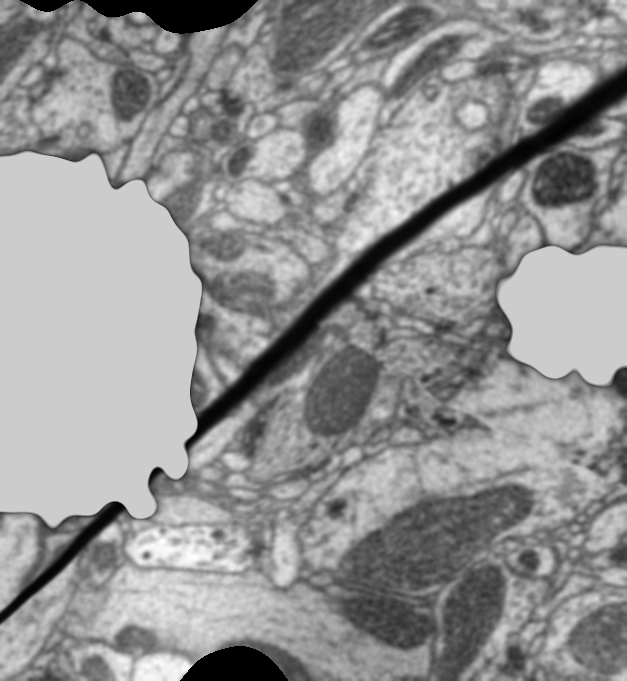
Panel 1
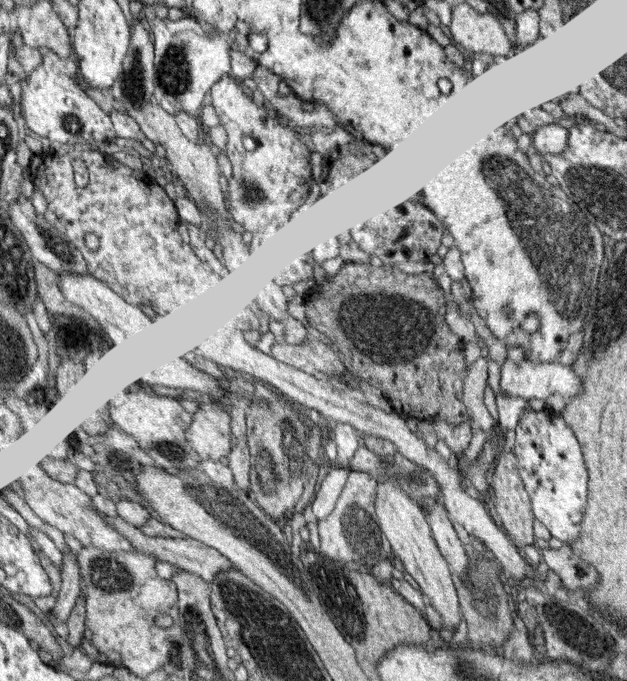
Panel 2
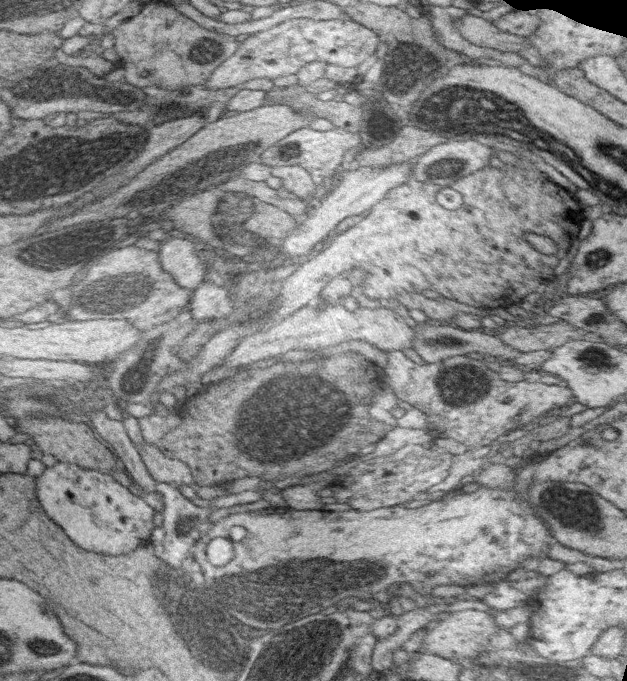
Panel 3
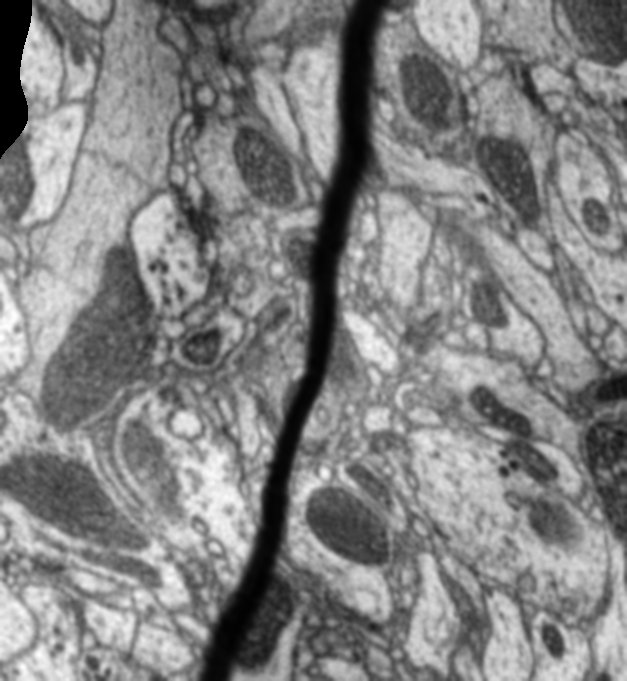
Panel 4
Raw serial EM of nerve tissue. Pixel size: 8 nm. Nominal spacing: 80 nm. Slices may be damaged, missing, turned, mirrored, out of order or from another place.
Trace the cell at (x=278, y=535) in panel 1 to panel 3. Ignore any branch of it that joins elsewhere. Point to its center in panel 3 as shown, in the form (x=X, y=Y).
(x=180, y=524)

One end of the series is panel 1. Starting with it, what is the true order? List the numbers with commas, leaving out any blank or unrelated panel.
1, 2, 3, 4

